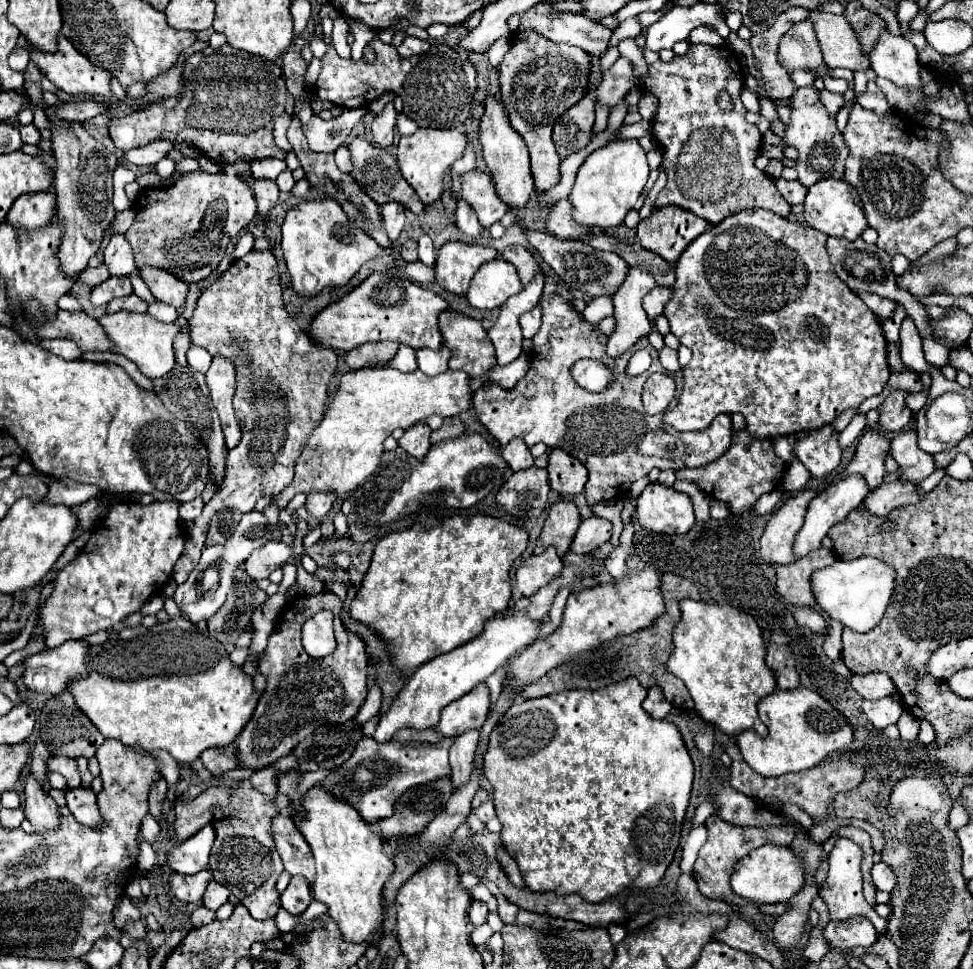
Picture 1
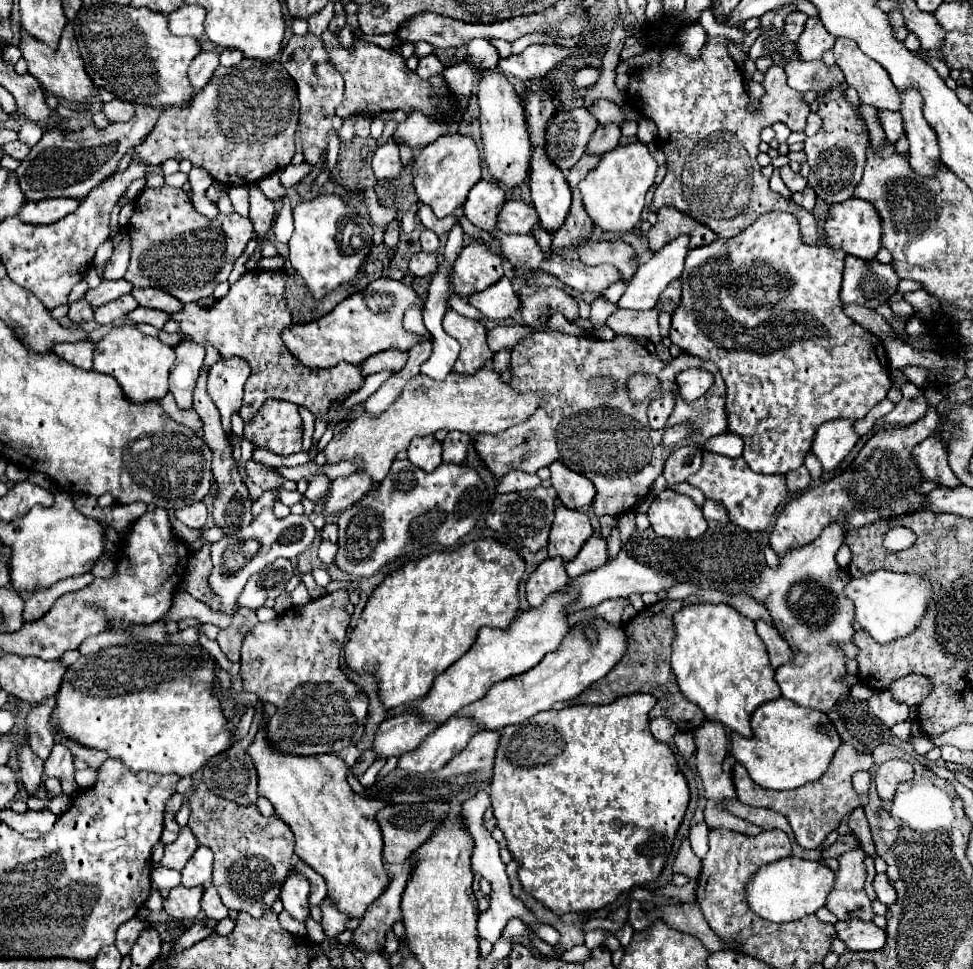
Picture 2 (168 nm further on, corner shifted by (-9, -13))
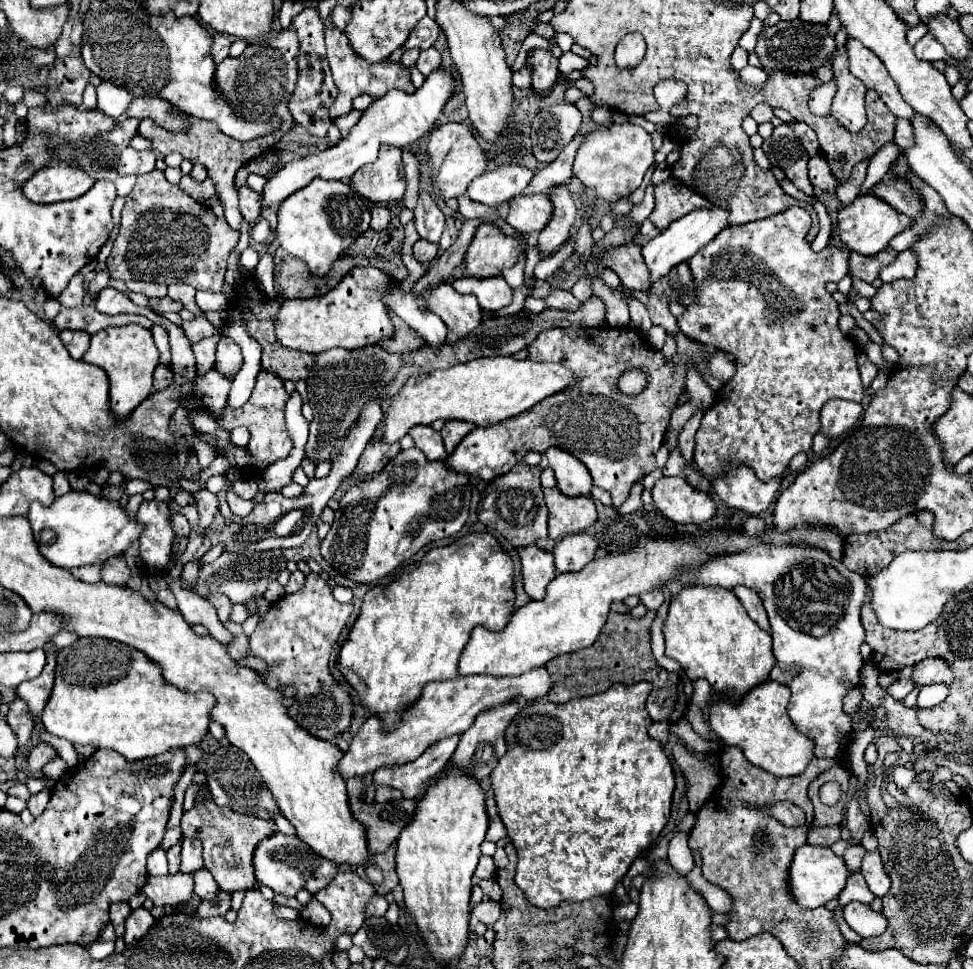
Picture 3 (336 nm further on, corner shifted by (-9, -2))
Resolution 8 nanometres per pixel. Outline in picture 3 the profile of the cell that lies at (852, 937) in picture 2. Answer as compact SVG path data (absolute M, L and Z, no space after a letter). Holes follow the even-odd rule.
M857 901L845 905L843 919L861 937L877 937L887 929L887 919L881 913L875 913L869 905Z

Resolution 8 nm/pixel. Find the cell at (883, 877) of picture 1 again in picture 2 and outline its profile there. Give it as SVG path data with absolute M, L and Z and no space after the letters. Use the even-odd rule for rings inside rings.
M877 874L875 880L873 880L873 888L875 888L875 892L877 892L877 900L879 900L879 902L891 906L891 904L897 900L897 892L895 892L895 888L891 886L887 874Z

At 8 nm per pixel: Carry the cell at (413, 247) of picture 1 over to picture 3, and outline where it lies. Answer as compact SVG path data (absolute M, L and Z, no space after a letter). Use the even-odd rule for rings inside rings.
M419 239L415 245L413 245L413 257L419 261L419 263L429 263L437 257L437 245L433 243L427 243L425 239Z

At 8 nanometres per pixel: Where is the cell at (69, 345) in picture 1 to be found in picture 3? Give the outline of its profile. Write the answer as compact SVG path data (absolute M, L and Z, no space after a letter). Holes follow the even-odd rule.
M65 329L65 331L59 331L59 337L65 343L65 347L67 347L67 351L71 353L73 359L81 359L83 353L89 349L89 337L91 335L83 333L83 331Z

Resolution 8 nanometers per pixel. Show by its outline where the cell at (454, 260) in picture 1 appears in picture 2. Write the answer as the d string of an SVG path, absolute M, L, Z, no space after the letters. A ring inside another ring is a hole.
M469 244L457 256L451 270L451 286L457 296L467 298L495 284L503 276L501 256L485 244Z

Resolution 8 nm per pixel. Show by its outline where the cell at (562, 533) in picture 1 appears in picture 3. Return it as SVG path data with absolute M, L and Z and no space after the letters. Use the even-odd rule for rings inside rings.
M543 487L543 495L549 509L549 537L553 541L581 533L597 521L595 503L591 497L567 497L559 489L547 487Z

